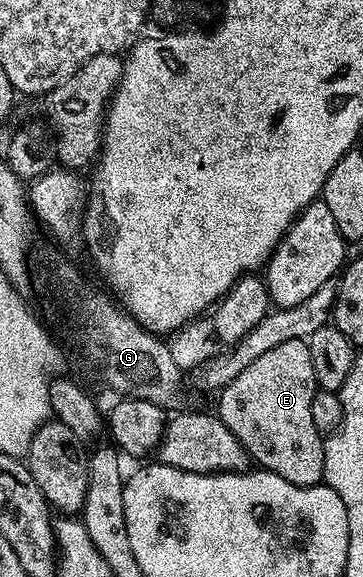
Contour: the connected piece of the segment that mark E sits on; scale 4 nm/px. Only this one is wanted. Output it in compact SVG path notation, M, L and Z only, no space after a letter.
M305 339L284 341L276 345L276 349L268 349L268 353L256 357L256 361L252 361L240 377L232 377L230 384L217 392L216 414L220 421L224 421L232 437L244 445L259 468L284 477L284 481L292 481L292 485L317 487L323 482L324 436L312 421L312 397L319 390L316 369L312 369L309 342Z

